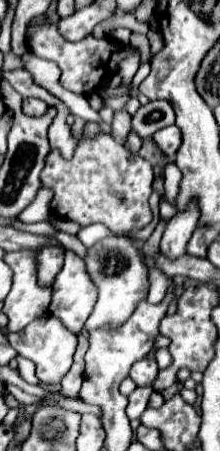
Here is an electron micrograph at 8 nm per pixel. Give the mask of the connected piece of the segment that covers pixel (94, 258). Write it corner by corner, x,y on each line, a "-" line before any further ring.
123,235
107,237
99,241
95,247
87,249
85,263
91,279
95,279
95,285
99,289
99,299
95,303
95,309
85,323
87,331
103,325
119,327
133,313
133,307
147,297
147,289
149,289
147,271
145,265
141,263
141,255
137,255
137,245

